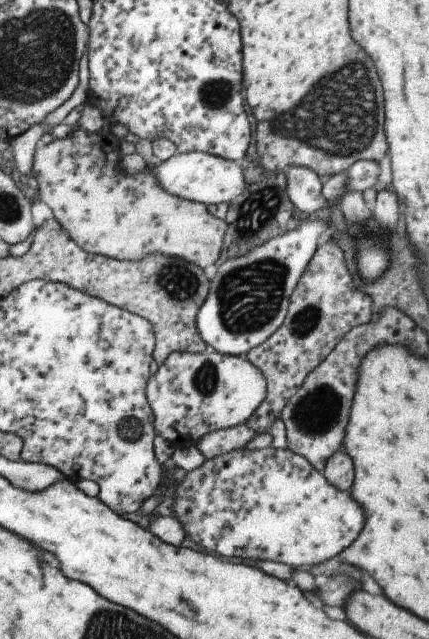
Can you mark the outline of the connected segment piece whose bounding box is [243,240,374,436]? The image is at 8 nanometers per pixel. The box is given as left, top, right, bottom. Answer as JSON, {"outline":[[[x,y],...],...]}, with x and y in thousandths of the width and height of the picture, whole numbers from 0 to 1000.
{"outline":[[[772,376],[741,383],[713,423],[683,451],[671,468],[664,499],[622,532],[566,557],[615,590],[620,620],[573,667],[597,681],[627,678],[636,657],[683,617],[706,603],[711,592],[774,551],[814,516],[869,501],[867,474],[851,460],[823,448],[797,393]]]}

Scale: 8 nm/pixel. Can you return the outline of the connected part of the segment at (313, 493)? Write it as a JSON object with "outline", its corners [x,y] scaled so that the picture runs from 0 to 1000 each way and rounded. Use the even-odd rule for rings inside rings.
{"outline":[[[550,703],[483,718],[464,732],[420,743],[401,770],[401,808],[417,817],[422,833],[469,861],[520,873],[632,876],[678,890],[716,890],[804,862],[846,823],[846,801],[818,775],[769,761],[711,717],[671,703]]]}

